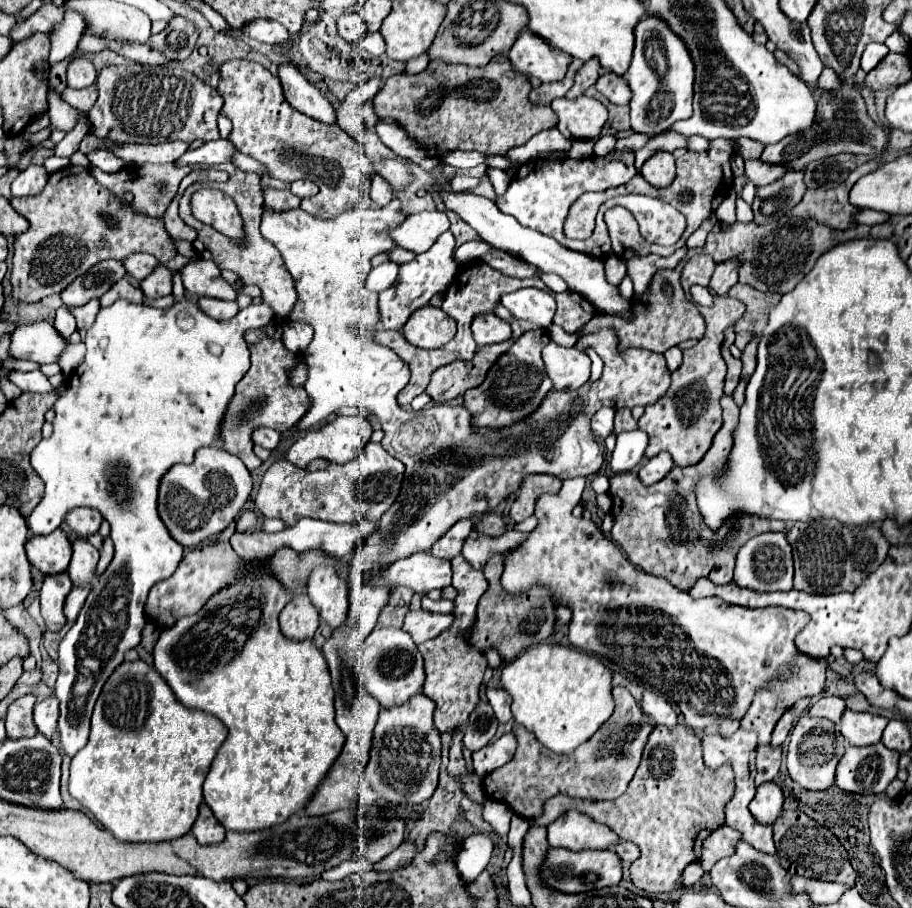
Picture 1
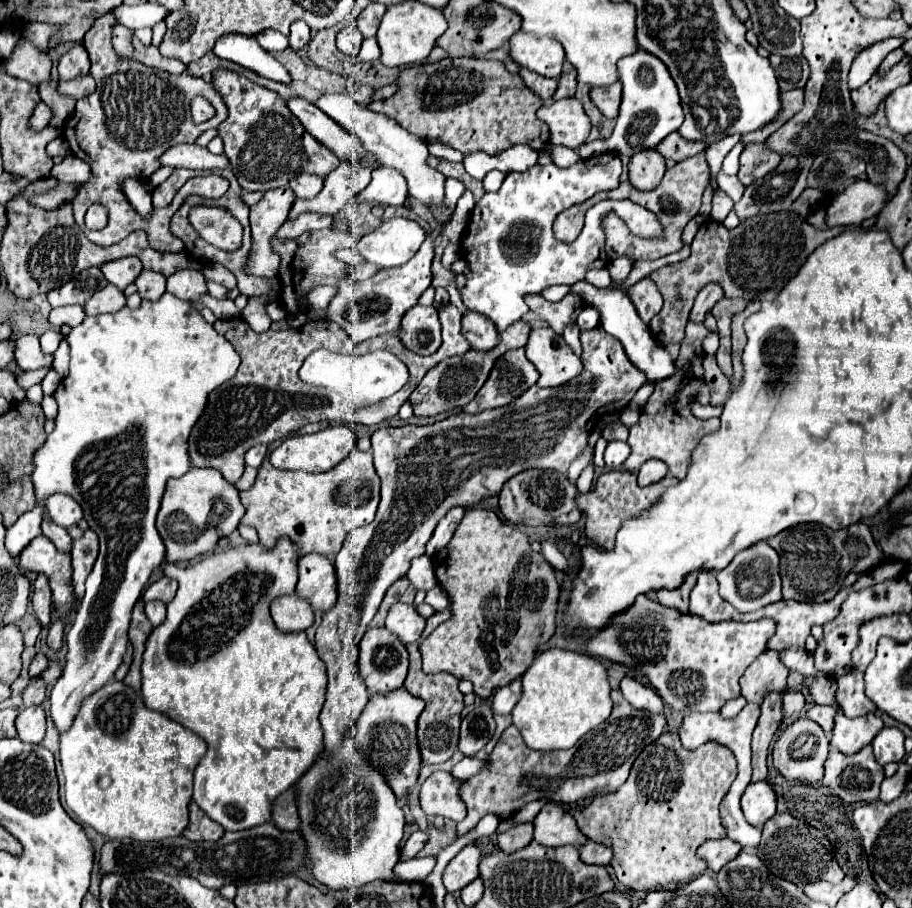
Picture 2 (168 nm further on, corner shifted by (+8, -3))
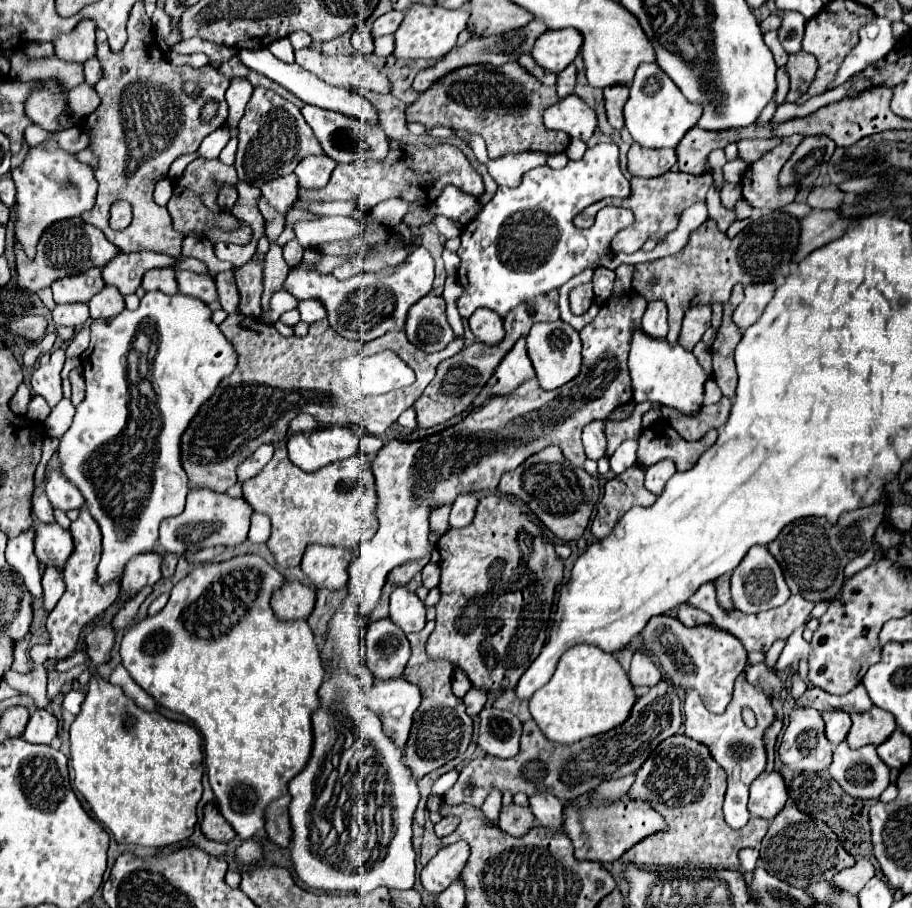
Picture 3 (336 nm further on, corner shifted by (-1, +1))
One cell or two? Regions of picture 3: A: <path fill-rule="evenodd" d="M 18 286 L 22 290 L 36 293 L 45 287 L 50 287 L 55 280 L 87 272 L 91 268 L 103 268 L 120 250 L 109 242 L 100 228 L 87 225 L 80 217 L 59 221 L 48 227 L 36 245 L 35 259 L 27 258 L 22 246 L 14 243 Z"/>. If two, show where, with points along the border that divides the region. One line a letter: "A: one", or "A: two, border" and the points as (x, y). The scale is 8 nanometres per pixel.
A: one

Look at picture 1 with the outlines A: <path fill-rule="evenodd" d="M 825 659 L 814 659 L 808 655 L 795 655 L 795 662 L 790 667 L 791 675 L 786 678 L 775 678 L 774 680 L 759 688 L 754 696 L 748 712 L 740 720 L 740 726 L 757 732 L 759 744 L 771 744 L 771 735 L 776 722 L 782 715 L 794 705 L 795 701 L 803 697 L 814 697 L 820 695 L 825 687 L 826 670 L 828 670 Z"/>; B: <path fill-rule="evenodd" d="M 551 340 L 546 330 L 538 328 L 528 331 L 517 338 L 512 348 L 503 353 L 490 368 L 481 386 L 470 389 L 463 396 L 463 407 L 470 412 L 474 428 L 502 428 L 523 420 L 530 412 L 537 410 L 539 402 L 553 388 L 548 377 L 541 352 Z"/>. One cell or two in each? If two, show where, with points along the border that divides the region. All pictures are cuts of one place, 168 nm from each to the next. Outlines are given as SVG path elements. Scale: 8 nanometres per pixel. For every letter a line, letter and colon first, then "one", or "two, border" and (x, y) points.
A: one
B: one

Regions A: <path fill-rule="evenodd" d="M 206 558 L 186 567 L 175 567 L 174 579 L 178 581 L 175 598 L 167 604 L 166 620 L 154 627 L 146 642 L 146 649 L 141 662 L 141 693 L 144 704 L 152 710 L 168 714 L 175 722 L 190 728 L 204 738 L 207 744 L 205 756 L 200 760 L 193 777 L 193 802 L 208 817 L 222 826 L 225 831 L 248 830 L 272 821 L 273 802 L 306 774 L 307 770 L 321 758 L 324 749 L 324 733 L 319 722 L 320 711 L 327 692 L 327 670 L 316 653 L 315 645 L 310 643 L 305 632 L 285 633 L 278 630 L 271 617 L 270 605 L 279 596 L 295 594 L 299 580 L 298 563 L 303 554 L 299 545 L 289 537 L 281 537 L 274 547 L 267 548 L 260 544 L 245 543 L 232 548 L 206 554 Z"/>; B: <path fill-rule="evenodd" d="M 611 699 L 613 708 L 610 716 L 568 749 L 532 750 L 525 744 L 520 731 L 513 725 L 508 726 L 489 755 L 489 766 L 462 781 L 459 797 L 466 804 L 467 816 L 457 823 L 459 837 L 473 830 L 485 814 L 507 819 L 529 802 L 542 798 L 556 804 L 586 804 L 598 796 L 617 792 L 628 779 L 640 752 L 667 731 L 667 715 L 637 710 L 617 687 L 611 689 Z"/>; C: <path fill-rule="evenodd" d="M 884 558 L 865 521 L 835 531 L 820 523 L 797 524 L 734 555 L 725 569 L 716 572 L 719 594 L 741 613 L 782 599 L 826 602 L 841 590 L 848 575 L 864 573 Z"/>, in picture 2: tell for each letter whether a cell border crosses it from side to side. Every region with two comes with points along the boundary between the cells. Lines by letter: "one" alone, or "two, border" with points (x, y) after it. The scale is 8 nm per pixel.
A: one
B: one
C: two, border (767, 541), (779, 557), (778, 573), (782, 584), (780, 591), (783, 598)

